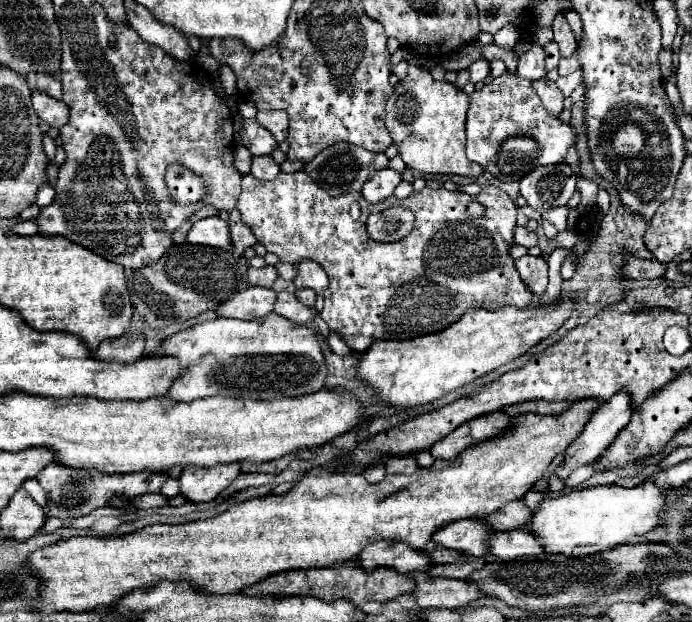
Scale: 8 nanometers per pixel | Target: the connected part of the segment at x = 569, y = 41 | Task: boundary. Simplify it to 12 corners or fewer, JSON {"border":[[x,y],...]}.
{"border":[[563,14],[553,20],[553,40],[563,58],[577,50],[573,30]]}

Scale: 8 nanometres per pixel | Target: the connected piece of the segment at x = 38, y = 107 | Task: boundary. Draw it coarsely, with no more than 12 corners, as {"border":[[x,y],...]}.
{"border":[[33,90],[33,108],[49,126],[67,124],[69,108]]}

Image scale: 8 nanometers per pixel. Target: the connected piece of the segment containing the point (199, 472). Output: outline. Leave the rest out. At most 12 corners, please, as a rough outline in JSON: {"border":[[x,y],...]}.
{"border":[[241,464],[183,468],[181,494],[191,502],[217,498]]}

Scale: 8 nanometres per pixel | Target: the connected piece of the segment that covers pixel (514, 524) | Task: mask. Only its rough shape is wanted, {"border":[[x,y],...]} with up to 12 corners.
{"border":[[513,500],[483,516],[495,530],[527,528],[531,508]]}

